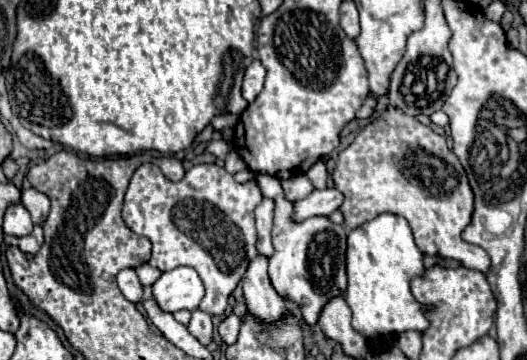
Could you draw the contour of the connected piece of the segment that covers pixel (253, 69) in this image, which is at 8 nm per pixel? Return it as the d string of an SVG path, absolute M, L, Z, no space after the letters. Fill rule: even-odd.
M254 60L254 62L247 67L242 82L241 92L242 96L248 100L248 103L252 103L262 91L265 76L266 70L259 60Z

